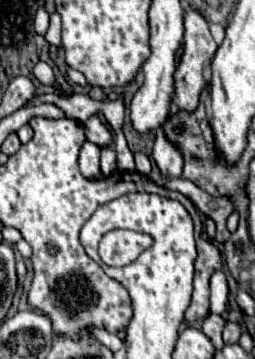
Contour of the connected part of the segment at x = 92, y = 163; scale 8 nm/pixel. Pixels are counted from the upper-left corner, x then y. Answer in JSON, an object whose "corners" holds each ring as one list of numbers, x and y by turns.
{"corners":[[85,142,79,154,79,166,81,166,81,174,85,178,95,178,99,172,99,146,93,142]]}

